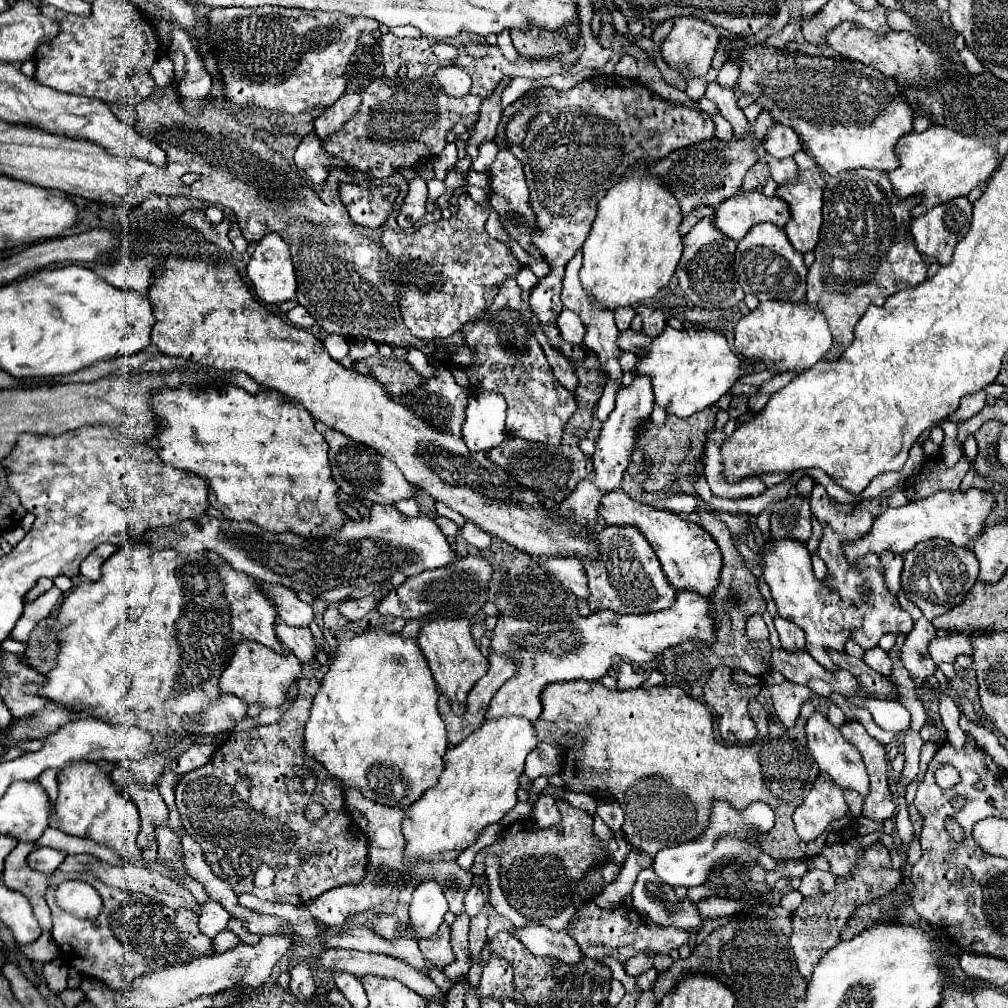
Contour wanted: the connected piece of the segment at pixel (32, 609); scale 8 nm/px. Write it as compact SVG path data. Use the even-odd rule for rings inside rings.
M53 586L49 592L41 594L35 602L25 604L23 616L19 618L17 626L13 628L11 638L15 638L15 640L27 640L27 638L29 638L29 634L31 634L31 630L35 628L35 624L37 624L39 620L43 620L43 618L47 618L47 616L49 616L49 612L51 612L51 610L53 610L53 606L57 604L59 596L61 596L61 590Z

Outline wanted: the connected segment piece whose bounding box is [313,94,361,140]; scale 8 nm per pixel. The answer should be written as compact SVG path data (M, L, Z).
M345 94L333 106L325 108L325 112L313 122L313 132L319 140L325 140L337 134L347 120L353 118L361 104L361 94Z

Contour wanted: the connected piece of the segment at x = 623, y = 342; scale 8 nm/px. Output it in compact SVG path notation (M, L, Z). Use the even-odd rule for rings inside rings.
M625 330L619 334L617 338L617 346L619 350L627 350L627 352L633 352L637 356L643 356L645 354L645 346L649 346L653 342L653 338L647 338L645 334L641 332L635 332L635 330Z

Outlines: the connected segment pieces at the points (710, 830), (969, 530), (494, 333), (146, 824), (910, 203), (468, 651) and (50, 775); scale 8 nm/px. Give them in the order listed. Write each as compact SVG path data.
M713 802L711 804L711 818L709 826L701 832L699 838L677 844L673 848L663 848L653 860L653 868L659 874L661 880L665 880L669 886L683 886L693 888L709 882L713 872L723 870L727 864L737 862L739 868L757 864L761 856L759 836L767 834L775 824L775 814L765 802L755 802L747 806L745 810L735 810L729 802Z
M971 488L967 492L955 492L955 494L937 492L923 500L909 502L901 508L887 508L883 514L875 516L873 526L867 534L863 534L857 540L843 542L843 552L851 564L857 564L869 552L881 556L883 552L889 550L893 554L903 556L909 550L913 550L919 542L931 540L931 538L943 538L953 542L955 546L967 546L969 540L981 534L983 522L993 510L993 506L995 506L993 494L977 488Z
M507 278L479 322L461 326L465 342L473 352L473 362L465 368L469 394L497 392L507 400L505 430L517 438L541 444L561 444L563 428L577 410L575 398L553 376L543 348L535 338L529 304L521 300L515 278Z
M117 766L111 774L113 782L121 788L121 792L137 806L141 818L141 832L137 836L139 850L149 848L155 842L155 828L165 824L169 818L169 808L165 806L159 790L147 790L141 784L135 784L129 772L123 766Z
M859 168L859 170L841 172L835 178L833 176L825 176L825 178L827 178L827 188L823 192L823 226L821 226L819 242L815 246L815 262L811 264L807 276L807 300L815 300L815 304L819 304L821 312L827 318L829 330L833 334L833 346L823 360L833 362L841 358L847 346L851 344L855 324L861 320L867 306L885 304L887 296L895 294L897 290L905 290L905 288L897 288L897 282L903 282L909 288L921 284L927 278L929 266L923 262L921 254L917 252L909 232L909 224L911 224L909 212L913 206L921 202L921 196L911 196L905 200L895 198L891 190L891 182L887 182L887 174L879 170Z
M437 618L437 620L431 620L429 624L425 622L419 630L417 644L433 672L439 692L451 700L455 714L463 714L469 690L489 670L487 658L481 654L481 650L473 642L471 622L467 618Z
M45 770L37 780L39 784L47 790L49 798L51 798L51 804L55 804L57 800L57 776L59 776L59 770Z

